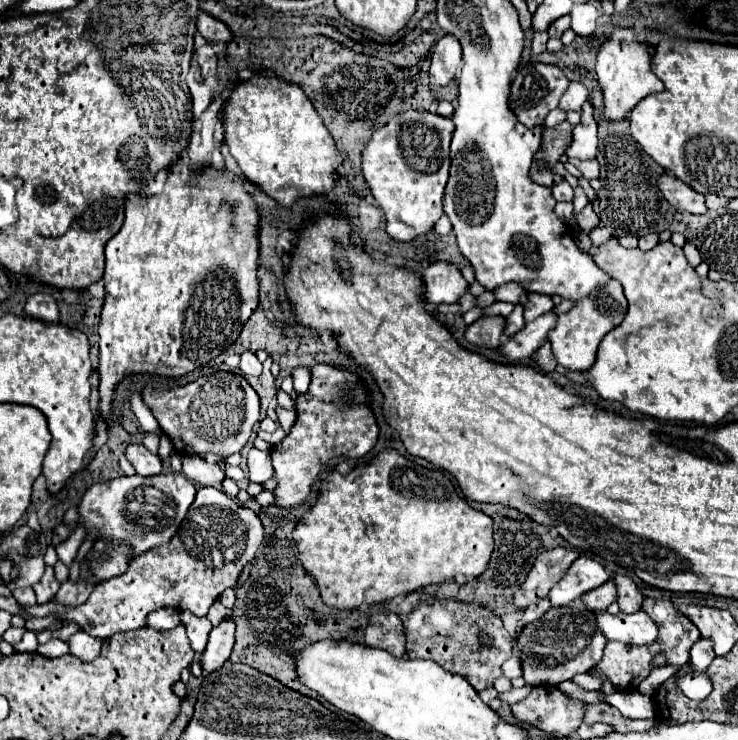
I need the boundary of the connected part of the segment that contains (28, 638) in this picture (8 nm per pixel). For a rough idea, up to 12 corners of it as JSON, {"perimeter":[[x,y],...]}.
{"perimeter":[[28,630],[16,652],[34,652],[38,642],[36,634]]}

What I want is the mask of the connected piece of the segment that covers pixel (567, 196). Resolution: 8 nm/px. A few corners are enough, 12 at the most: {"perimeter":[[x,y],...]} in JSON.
{"perimeter":[[566,180],[552,188],[557,202],[572,200],[574,190]]}

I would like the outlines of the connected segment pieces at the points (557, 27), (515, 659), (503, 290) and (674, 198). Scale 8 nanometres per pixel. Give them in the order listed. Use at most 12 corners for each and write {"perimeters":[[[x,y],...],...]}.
{"perimeters":[[[562,16],[550,24],[550,38],[562,38],[570,18]],[[520,654],[502,666],[504,676],[510,680],[522,676]],[[502,284],[494,290],[496,300],[518,304],[526,294],[522,284]],[[662,174],[658,188],[678,210],[706,214],[704,196]]]}

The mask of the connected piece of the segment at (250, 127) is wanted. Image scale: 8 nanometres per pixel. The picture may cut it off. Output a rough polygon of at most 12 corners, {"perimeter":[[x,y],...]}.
{"perimeter":[[238,80],[222,106],[242,174],[282,206],[342,158],[298,84]]}

